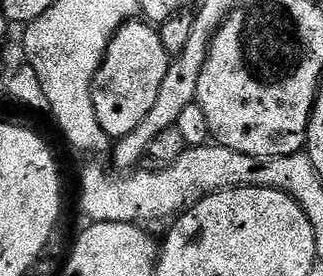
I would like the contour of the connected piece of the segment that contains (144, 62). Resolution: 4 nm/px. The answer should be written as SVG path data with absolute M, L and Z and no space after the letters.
M146 20L126 22L115 33L91 86L97 120L101 120L101 128L105 128L108 136L121 139L145 120L149 108L153 108L153 100L157 100L157 88L161 88L161 80L165 80L171 60L172 55L167 54L165 44L161 44L158 29Z

